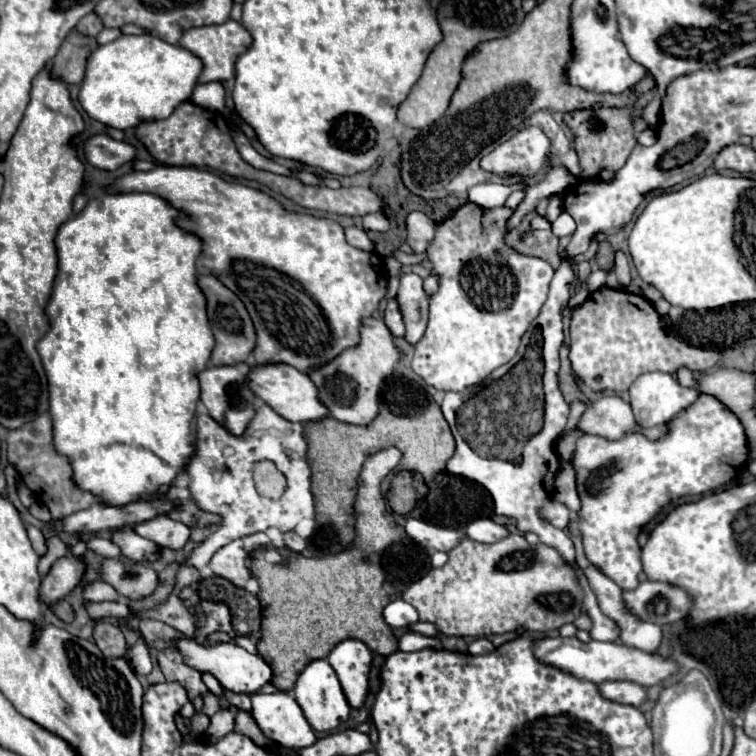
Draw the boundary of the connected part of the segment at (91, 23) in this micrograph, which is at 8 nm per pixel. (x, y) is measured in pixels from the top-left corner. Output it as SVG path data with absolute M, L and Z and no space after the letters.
M92 12L92 14L86 14L86 16L76 24L76 28L78 28L78 32L82 32L82 34L86 34L86 36L98 36L104 26L102 26L102 22L100 22L100 16L98 16L96 12Z

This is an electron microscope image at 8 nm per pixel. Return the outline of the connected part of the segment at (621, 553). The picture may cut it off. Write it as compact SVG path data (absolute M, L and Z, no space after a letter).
M700 394L692 406L682 410L670 422L670 432L656 442L644 438L642 434L628 434L616 442L600 436L582 436L578 440L578 450L572 464L578 474L578 492L582 500L578 516L586 558L622 590L634 590L640 584L638 576L642 572L640 546L636 540L642 526L648 524L668 502L688 494L704 494L730 482L738 470L744 468L746 458L748 444L744 426L720 400L708 394Z

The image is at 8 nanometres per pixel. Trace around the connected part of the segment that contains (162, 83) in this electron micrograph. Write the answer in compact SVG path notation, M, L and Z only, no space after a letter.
M122 34L118 40L92 52L78 98L80 104L84 100L82 108L90 118L118 130L128 130L142 122L164 120L180 102L192 100L202 68L202 60L182 46L168 44L150 34Z

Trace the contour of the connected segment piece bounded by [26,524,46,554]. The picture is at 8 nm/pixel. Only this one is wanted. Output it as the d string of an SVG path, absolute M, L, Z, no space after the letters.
M26 524L26 532L28 532L28 536L30 536L30 542L32 542L34 550L36 550L38 554L44 554L44 552L46 552L46 544L44 544L42 532L40 532L38 528L34 528L32 524Z

